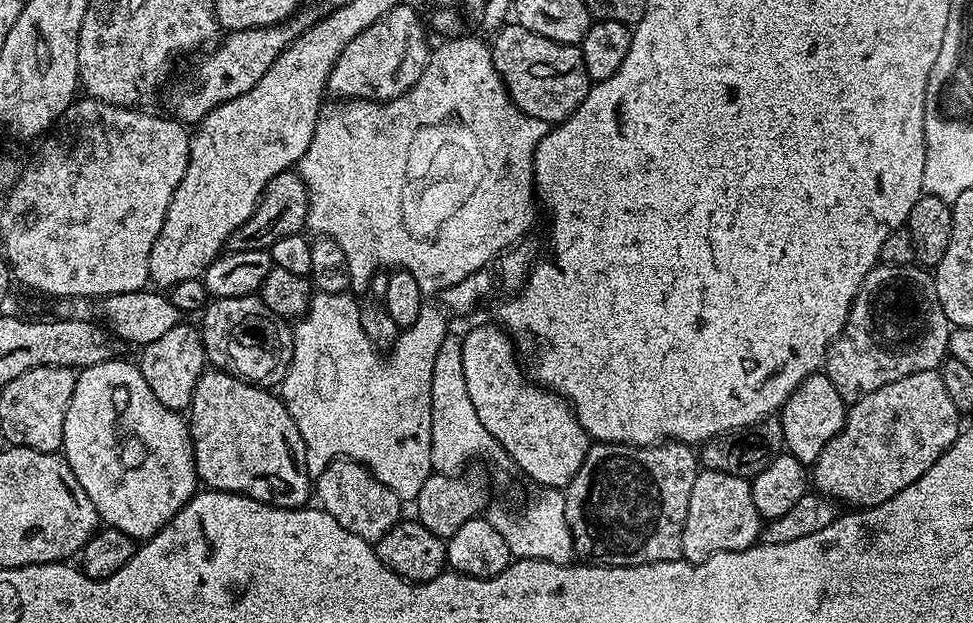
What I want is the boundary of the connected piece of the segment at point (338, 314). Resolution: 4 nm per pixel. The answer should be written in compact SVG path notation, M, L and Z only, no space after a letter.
M316 292L312 297L307 312L295 321L292 328L292 361L286 370L286 378L284 383L279 385L278 392L282 397L286 410L290 414L290 418L294 418L294 422L298 426L298 430L302 434L302 442L306 446L306 466L312 477L319 476L322 470L326 470L326 466L330 461L337 458L346 460L357 460L359 464L364 465L374 478L378 478L378 482L382 482L390 490L394 490L394 494L398 494L401 501L415 501L422 484L426 482L428 476L433 474L430 458L431 446L431 378L434 373L434 360L438 355L438 350L442 345L442 340L450 332L448 327L449 317L445 315L439 307L428 308L421 307L418 318L409 326L403 329L397 335L394 341L394 349L389 356L379 356L377 345L372 343L370 338L366 338L366 334L362 330L362 322L360 321L360 304L351 300L348 292L339 292L338 294L330 294L329 292Z

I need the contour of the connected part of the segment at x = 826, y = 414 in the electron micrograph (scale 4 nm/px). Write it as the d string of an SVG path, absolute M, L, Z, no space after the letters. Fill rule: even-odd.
M817 370L807 376L790 394L783 408L778 413L778 419L784 435L784 447L787 455L798 458L805 466L815 464L818 454L826 450L826 442L834 438L842 430L846 405L842 394L834 390L834 382L823 371Z

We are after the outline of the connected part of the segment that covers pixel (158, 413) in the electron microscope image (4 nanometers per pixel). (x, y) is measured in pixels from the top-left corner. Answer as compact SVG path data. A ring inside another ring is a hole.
M119 358L79 369L74 394L66 410L62 455L70 470L74 470L78 486L86 490L86 498L94 502L97 517L107 527L122 530L122 534L137 542L161 532L198 491L189 421L154 398L154 390L146 386L146 378L142 378L135 363L127 364Z

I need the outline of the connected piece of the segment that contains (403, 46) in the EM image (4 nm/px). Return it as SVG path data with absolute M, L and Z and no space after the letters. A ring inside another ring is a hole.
M397 2L385 16L366 26L366 30L362 30L362 34L358 34L358 38L354 38L346 50L342 50L330 72L327 89L340 95L337 97L348 100L383 102L403 96L428 65L431 49L427 35L425 21L420 21L419 14L410 5Z

